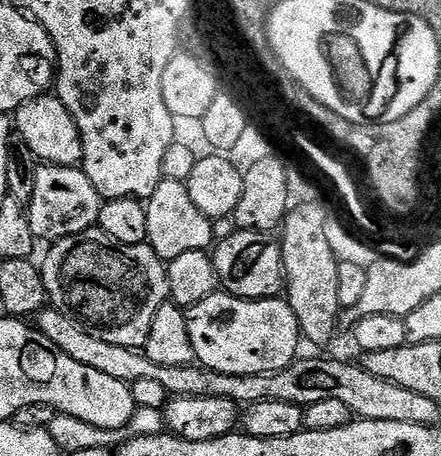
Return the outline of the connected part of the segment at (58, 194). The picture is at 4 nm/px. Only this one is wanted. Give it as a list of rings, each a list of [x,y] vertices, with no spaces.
[[[40,165],[33,170],[34,193],[26,204],[33,240],[55,241],[93,230],[100,217],[101,197],[79,166]]]

